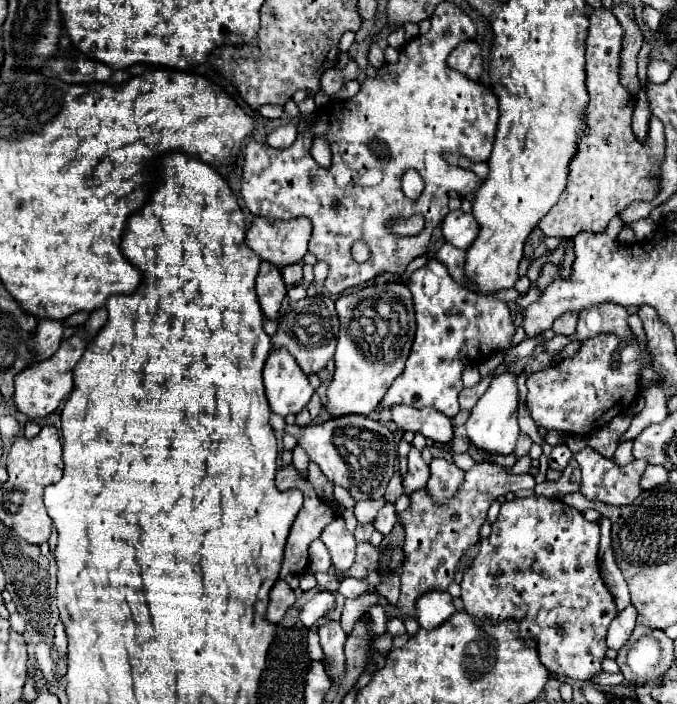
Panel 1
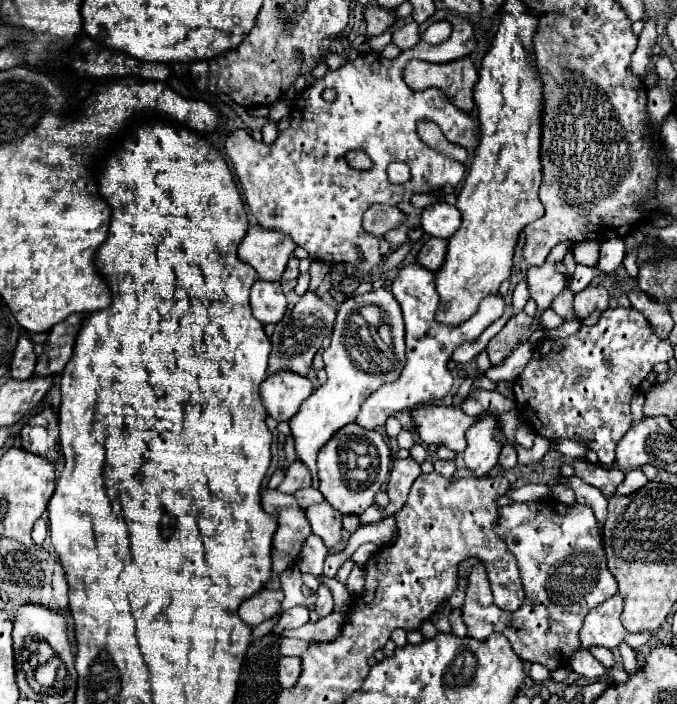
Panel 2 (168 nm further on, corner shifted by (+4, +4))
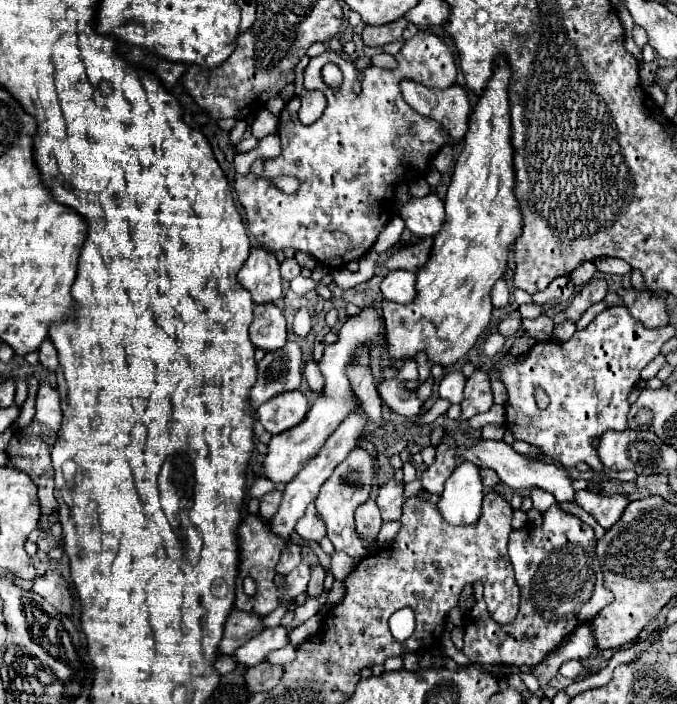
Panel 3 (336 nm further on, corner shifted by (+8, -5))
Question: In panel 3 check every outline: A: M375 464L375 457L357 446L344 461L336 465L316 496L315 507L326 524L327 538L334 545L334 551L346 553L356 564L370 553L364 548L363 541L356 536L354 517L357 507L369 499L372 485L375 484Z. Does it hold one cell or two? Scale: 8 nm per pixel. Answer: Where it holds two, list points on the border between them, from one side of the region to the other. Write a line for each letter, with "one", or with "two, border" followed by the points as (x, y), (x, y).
A: one

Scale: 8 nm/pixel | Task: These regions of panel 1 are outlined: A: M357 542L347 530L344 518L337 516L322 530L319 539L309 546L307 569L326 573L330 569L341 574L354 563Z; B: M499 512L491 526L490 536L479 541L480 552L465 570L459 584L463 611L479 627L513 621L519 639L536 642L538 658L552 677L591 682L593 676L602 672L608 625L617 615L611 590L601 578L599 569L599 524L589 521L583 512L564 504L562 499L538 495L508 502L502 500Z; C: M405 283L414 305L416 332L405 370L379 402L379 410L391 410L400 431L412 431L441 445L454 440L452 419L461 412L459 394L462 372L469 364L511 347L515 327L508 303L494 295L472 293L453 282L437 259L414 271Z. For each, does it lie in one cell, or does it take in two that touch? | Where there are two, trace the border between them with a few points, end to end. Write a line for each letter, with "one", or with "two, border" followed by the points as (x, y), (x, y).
A: two, border (319, 538), (330, 554), (332, 568)
B: one
C: two, border (390, 409), (399, 403), (413, 405), (418, 408), (429, 406), (445, 413), (451, 419)

